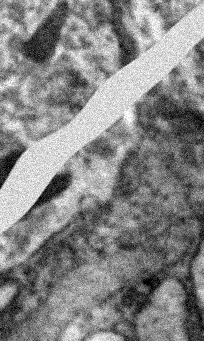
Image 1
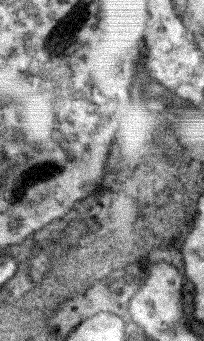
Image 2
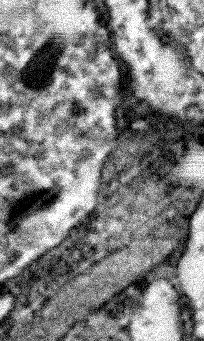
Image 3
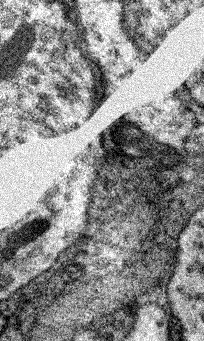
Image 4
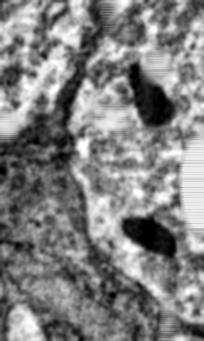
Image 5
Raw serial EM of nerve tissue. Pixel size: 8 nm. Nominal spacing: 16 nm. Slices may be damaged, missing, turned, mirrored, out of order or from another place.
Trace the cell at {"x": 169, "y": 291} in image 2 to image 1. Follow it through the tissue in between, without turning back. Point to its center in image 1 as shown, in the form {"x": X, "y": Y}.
{"x": 163, "y": 326}

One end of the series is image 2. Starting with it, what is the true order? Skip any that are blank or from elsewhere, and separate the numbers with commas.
2, 4, 3, 1, 5

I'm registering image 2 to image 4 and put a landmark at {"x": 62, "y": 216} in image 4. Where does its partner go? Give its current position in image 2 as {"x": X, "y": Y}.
{"x": 79, "y": 164}

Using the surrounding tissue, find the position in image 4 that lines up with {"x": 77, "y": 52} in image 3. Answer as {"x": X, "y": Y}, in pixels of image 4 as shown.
{"x": 46, "y": 47}

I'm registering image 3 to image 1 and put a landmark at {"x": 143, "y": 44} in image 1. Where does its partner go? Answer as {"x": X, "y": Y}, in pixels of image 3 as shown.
{"x": 140, "y": 66}

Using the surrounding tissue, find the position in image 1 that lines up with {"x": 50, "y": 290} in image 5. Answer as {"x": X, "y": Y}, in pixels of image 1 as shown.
{"x": 145, "y": 260}

